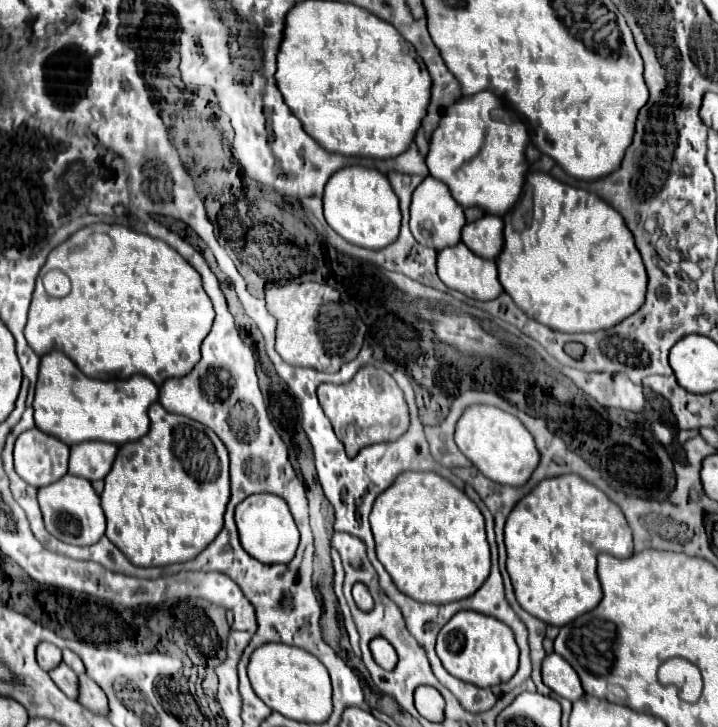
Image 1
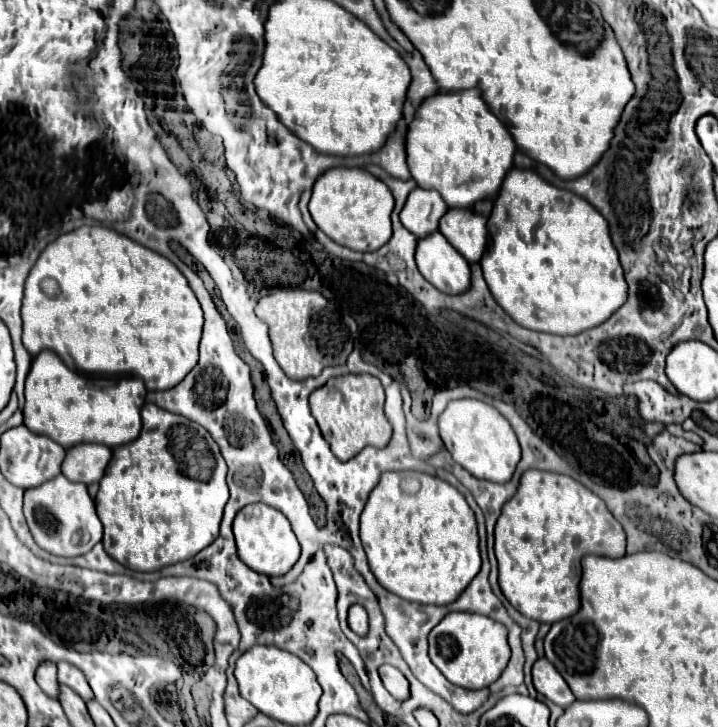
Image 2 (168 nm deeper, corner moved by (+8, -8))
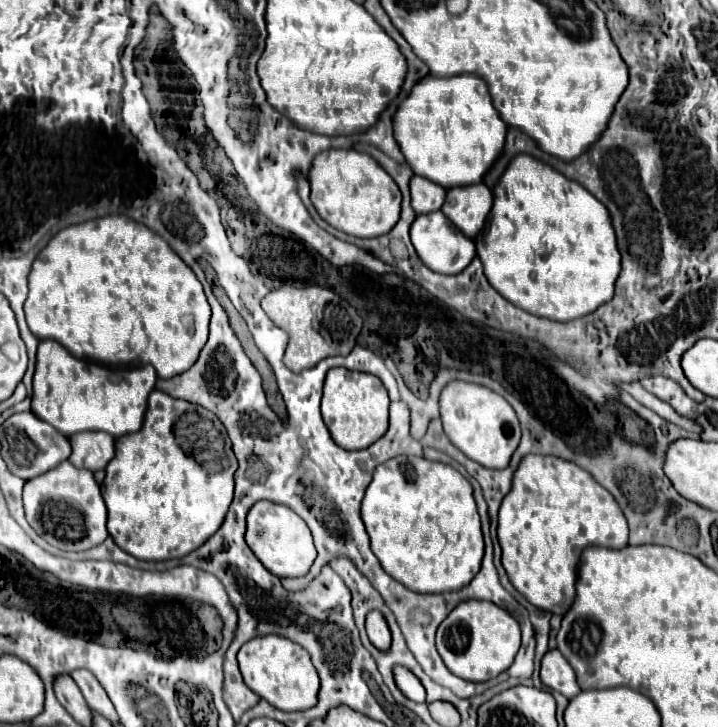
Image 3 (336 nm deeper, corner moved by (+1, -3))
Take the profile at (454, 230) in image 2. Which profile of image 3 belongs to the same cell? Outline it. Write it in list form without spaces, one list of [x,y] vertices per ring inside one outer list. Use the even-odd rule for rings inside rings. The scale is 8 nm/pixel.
[[[479,183],[469,185],[467,189],[449,189],[447,201],[443,203],[441,211],[457,229],[461,229],[469,239],[475,241],[483,231],[483,225],[491,211],[491,201],[491,191],[483,183]]]

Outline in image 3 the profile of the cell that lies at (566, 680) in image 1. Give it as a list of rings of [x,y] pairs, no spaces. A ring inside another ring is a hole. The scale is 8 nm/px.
[[[557,649],[545,653],[545,657],[541,661],[541,681],[543,681],[543,685],[561,693],[567,699],[573,699],[575,695],[581,693],[581,687],[577,685],[571,665]]]

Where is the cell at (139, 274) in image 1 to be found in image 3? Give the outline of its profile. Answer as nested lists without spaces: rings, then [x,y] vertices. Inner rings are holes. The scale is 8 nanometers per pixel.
[[[109,215],[109,217],[99,217],[93,221],[85,221],[79,225],[71,225],[63,231],[59,231],[47,245],[45,249],[37,255],[31,273],[29,273],[29,297],[25,301],[25,317],[31,333],[39,339],[55,339],[61,343],[67,351],[73,353],[73,357],[83,359],[83,361],[95,361],[95,363],[131,363],[131,361],[141,361],[143,365],[153,365],[157,371],[159,379],[171,379],[187,371],[193,363],[195,357],[199,357],[199,351],[207,343],[209,335],[209,319],[211,319],[211,307],[207,303],[207,297],[203,293],[201,283],[197,281],[195,273],[191,267],[177,257],[177,253],[165,245],[165,241],[145,225],[139,225],[131,221],[125,215]]]

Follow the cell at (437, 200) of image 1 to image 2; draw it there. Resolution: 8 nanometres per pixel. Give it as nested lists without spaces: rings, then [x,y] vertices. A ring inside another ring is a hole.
[[[414,188],[400,212],[400,220],[416,238],[424,238],[438,230],[438,220],[446,210],[448,206],[436,190]]]

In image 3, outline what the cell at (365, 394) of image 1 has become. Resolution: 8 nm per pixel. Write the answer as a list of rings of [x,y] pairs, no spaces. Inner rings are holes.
[[[343,367],[331,369],[325,379],[321,415],[331,431],[337,445],[347,451],[365,449],[377,439],[381,439],[389,429],[389,395],[379,377],[359,371],[349,371]]]

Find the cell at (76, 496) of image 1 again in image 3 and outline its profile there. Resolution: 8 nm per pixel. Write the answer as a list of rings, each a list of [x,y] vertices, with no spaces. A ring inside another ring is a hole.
[[[63,461],[63,465],[51,469],[51,473],[43,473],[39,477],[33,477],[23,487],[23,505],[29,525],[41,535],[49,545],[63,549],[63,551],[87,551],[91,547],[97,547],[109,533],[107,533],[107,509],[105,501],[101,497],[101,489],[93,479],[93,473],[87,473],[87,469],[73,469],[69,461]]]

